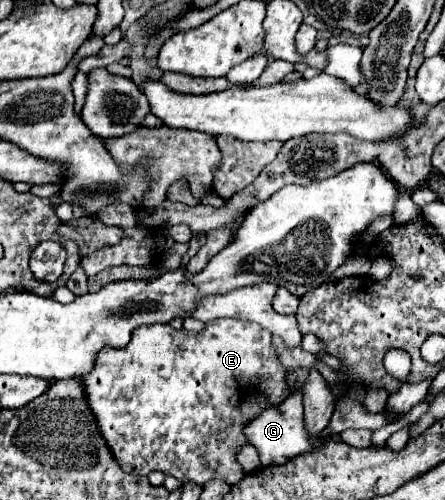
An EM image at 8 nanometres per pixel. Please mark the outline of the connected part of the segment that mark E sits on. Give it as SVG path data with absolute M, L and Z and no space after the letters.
M213 320L213 324L207 324L195 334L187 330L177 332L169 324L137 328L129 348L123 348L121 352L105 352L101 364L83 378L83 384L101 434L109 440L115 460L125 472L147 476L153 470L161 470L175 476L179 482L189 480L205 484L207 480L223 478L229 484L235 484L243 478L243 468L237 464L235 454L247 442L241 428L261 408L275 406L289 396L285 372L287 370L277 362L269 332L259 324Z

